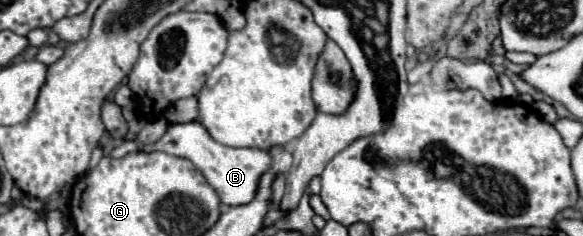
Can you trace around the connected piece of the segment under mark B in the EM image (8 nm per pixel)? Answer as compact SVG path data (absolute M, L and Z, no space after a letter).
M185 122L185 124L169 124L167 132L149 146L149 150L161 150L173 156L187 158L195 164L195 168L205 176L205 180L213 186L213 190L219 194L221 202L227 206L239 206L253 200L253 194L257 192L257 178L271 166L271 156L265 150L259 148L231 148L215 142L207 128L199 122Z

